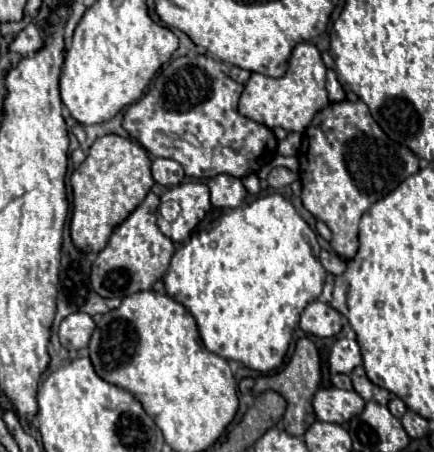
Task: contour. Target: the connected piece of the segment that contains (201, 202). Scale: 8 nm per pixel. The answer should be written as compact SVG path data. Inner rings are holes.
M183 182L160 197L157 224L173 242L185 242L209 208L209 188L201 182Z

